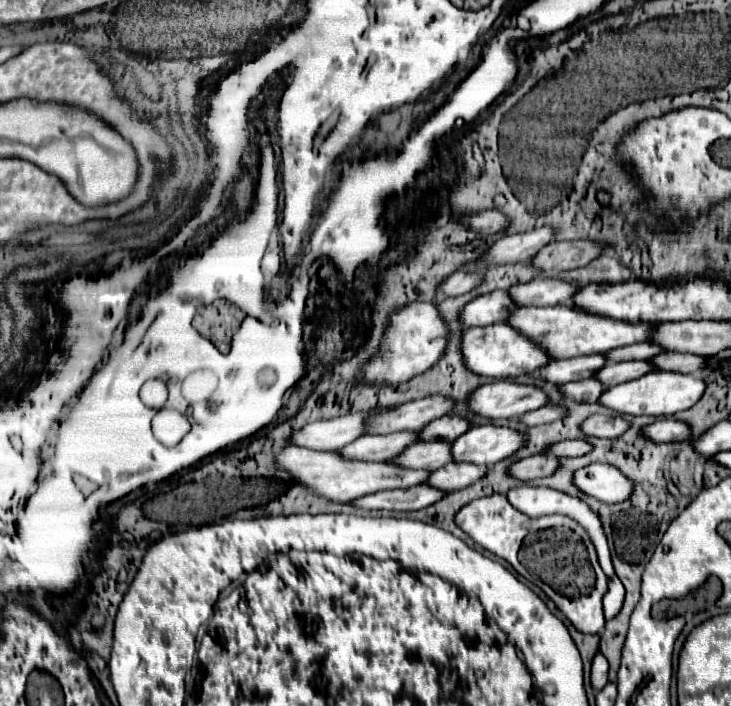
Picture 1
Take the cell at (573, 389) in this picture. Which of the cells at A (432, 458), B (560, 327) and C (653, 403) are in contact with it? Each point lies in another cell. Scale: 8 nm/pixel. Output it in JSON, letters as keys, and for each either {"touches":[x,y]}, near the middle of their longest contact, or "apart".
{"A":"apart","B":"apart","C":{"touches":[600,394]}}

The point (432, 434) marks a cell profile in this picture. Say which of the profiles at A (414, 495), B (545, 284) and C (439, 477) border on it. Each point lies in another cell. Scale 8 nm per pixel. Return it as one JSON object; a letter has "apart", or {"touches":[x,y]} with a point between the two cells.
{"A":"apart","B":"apart","C":"apart"}

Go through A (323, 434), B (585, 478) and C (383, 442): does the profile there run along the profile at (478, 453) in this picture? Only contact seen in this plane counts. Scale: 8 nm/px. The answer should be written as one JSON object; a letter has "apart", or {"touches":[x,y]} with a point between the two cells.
{"A":"apart","B":"apart","C":"apart"}

